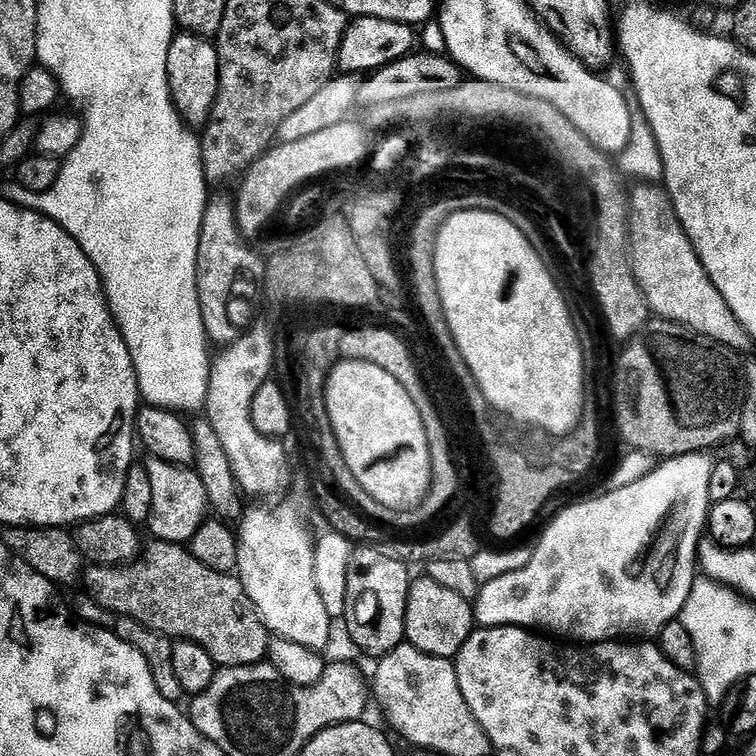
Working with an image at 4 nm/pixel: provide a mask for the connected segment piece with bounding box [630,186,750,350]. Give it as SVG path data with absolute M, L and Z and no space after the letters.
M640 186L637 189L637 192L633 191L630 196L632 269L648 300L649 309L659 319L687 324L690 330L694 330L698 334L706 334L706 338L714 338L727 348L744 350L744 347L749 347L748 331L744 329L742 322L738 322L738 318L734 318L734 310L730 310L730 306L726 302L726 298L722 298L718 286L714 286L714 282L710 282L710 274L706 274L700 256L694 250L667 191L660 186Z

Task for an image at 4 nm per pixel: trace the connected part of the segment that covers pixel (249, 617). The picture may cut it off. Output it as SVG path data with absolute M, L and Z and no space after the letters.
M156 540L149 548L147 545L142 558L131 564L119 564L113 568L101 564L89 567L83 573L82 584L88 587L93 602L98 607L113 612L113 617L134 618L142 622L142 626L161 632L169 638L198 642L198 646L202 646L202 650L206 650L220 668L241 668L247 664L259 664L268 655L268 627L256 613L256 607L250 602L239 576L202 566L202 562L198 562L198 558L194 558L194 554L188 551L185 545Z

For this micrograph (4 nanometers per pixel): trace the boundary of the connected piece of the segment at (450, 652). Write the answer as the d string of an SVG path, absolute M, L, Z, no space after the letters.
M426 574L421 575L421 580L413 579L409 583L404 631L407 643L431 656L455 658L473 631L474 608L469 600L454 594L454 590L446 590L446 586L434 582Z

